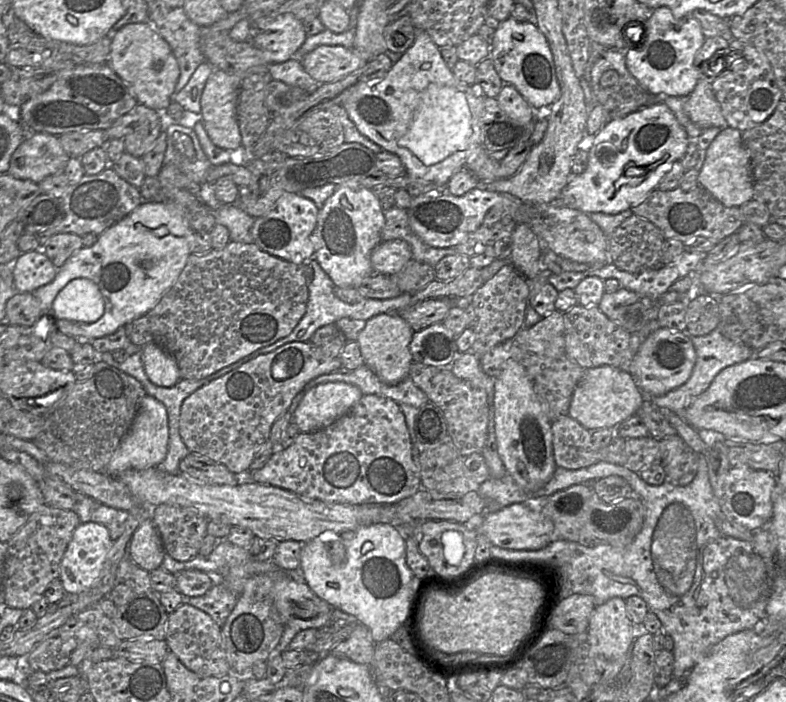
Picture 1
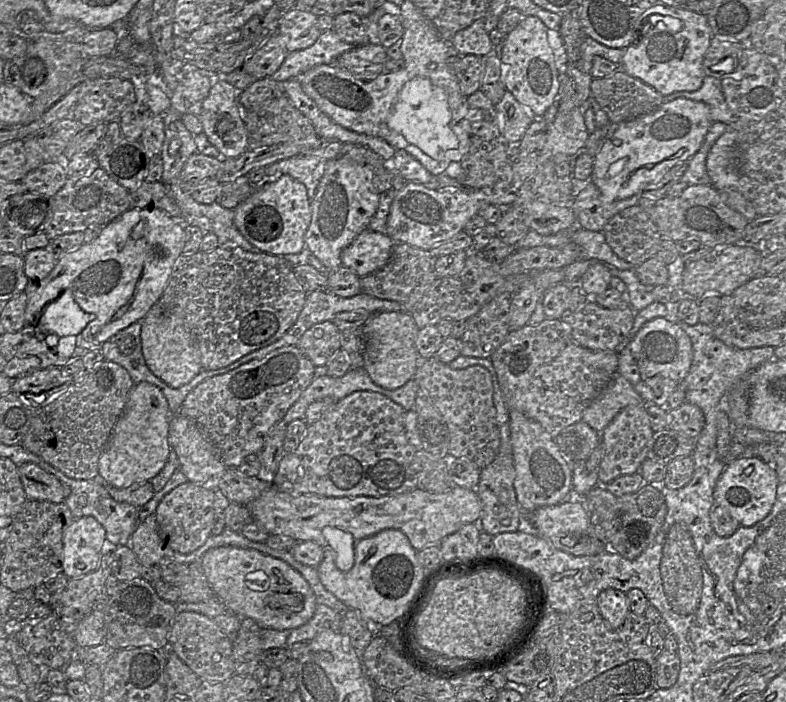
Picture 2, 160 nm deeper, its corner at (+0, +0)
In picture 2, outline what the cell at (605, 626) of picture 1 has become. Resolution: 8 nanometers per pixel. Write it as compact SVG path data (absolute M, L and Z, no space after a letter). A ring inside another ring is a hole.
M614 588L603 590L596 598L596 604L607 629L620 628L630 611L626 593Z

